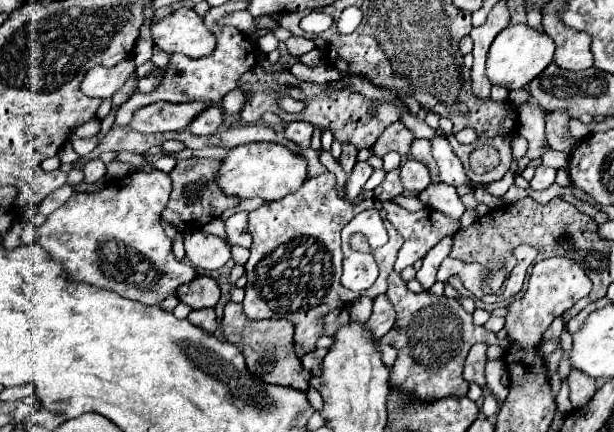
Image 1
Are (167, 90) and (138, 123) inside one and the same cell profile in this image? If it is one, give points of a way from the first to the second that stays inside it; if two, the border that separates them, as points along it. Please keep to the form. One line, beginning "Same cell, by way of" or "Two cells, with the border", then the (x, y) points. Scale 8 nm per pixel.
Two cells, with the border (129, 125), (134, 115), (140, 109), (152, 103), (165, 101), (170, 103), (211, 102), (213, 104)

